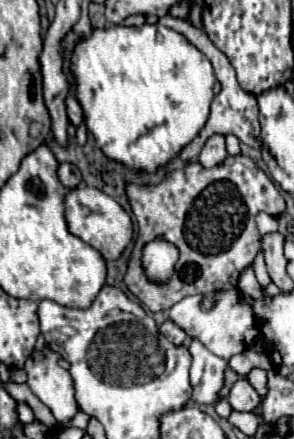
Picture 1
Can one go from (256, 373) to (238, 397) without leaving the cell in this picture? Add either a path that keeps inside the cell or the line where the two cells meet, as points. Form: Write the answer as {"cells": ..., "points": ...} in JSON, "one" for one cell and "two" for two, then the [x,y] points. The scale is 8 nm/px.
{"cells":"two","points":[[246,377],[246,379],[251,383],[251,386],[255,388],[257,394],[259,394],[259,396],[262,399]]}

